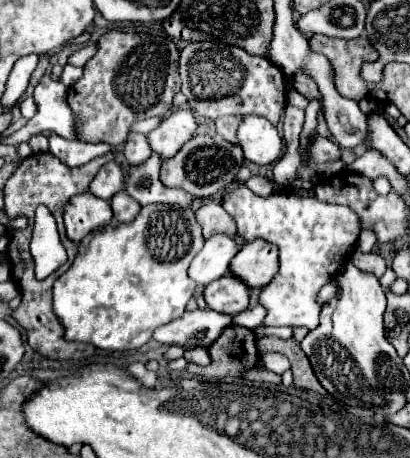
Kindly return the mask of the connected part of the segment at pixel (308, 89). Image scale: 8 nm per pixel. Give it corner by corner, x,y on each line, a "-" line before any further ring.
302,69
294,73
292,87
294,87
298,93
302,93
306,99
318,99
318,101
322,101
322,95
320,95
320,91
318,91
316,81
314,81
306,71
302,71

